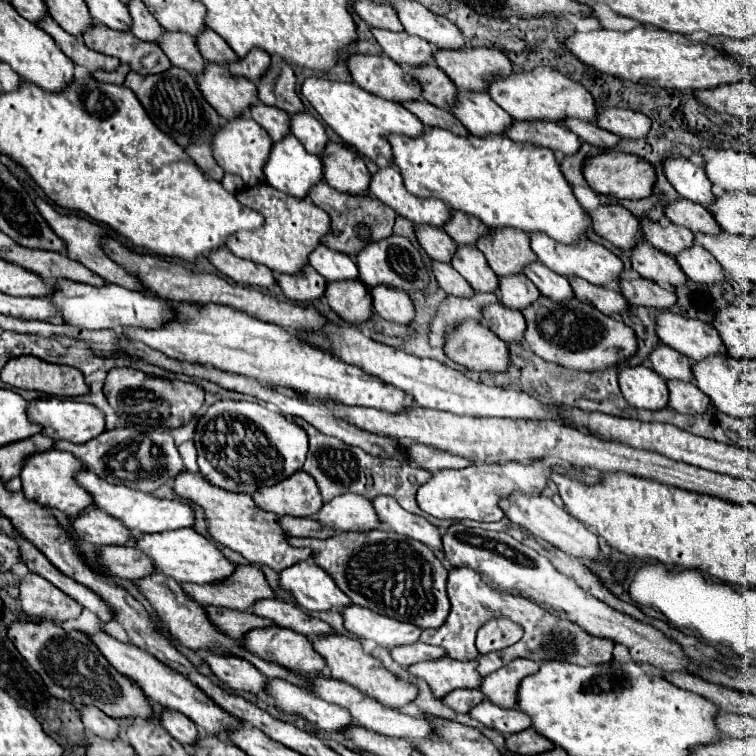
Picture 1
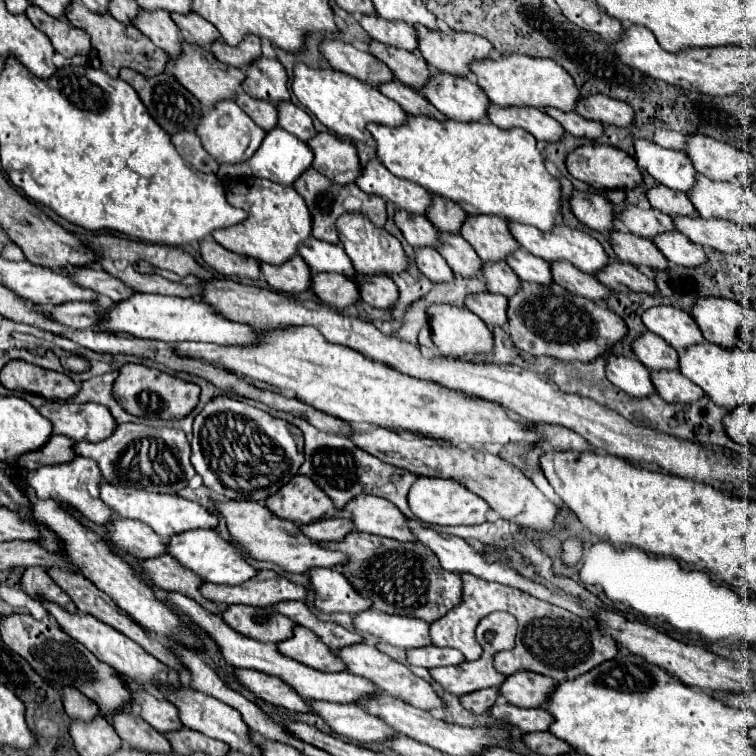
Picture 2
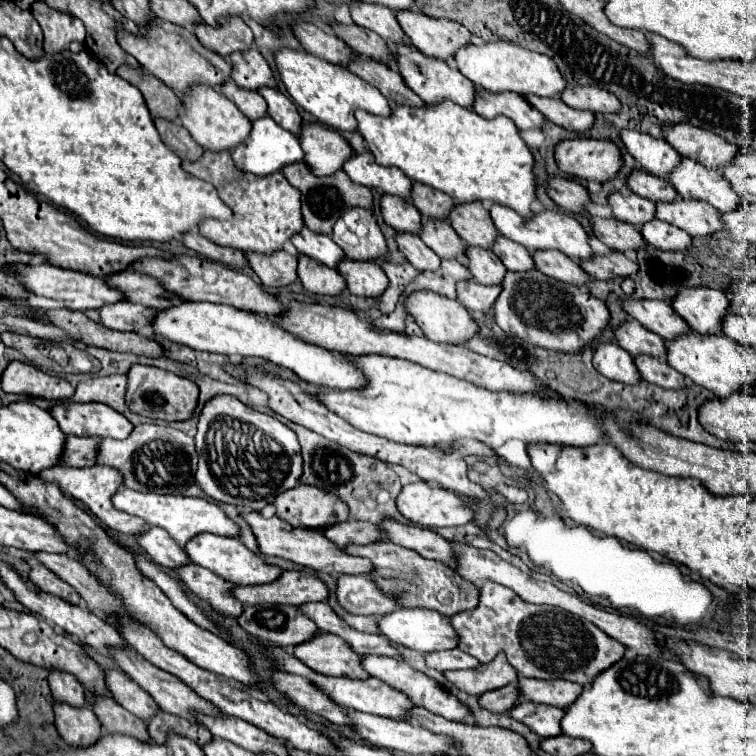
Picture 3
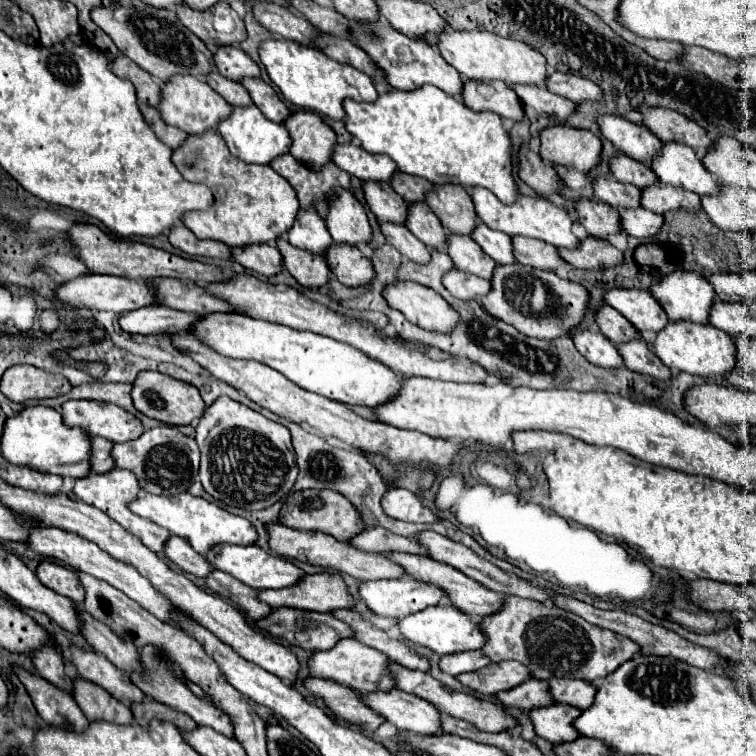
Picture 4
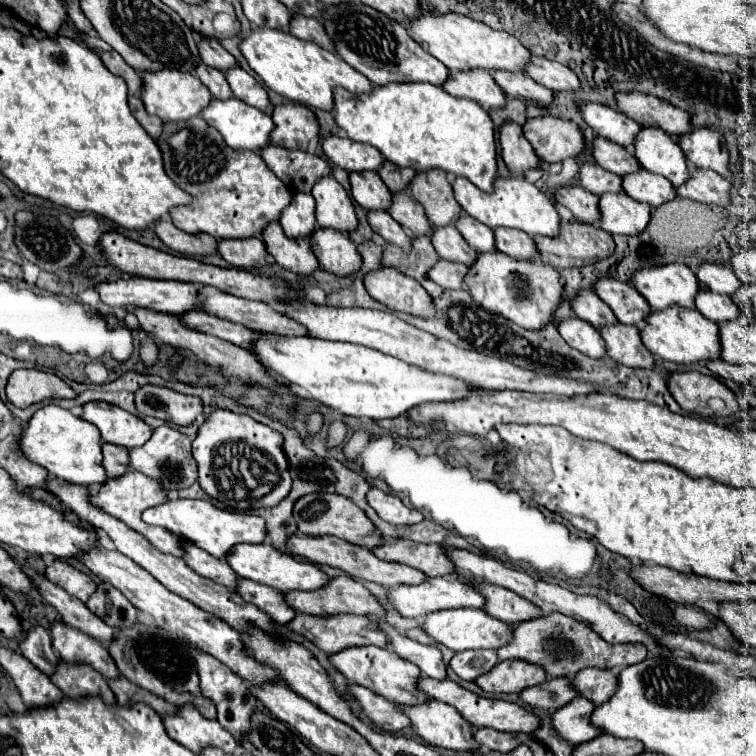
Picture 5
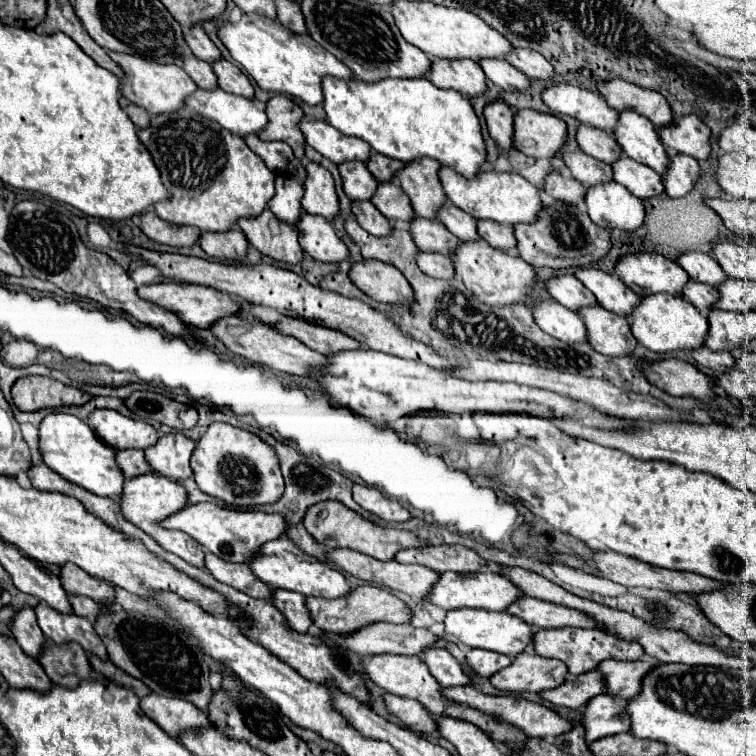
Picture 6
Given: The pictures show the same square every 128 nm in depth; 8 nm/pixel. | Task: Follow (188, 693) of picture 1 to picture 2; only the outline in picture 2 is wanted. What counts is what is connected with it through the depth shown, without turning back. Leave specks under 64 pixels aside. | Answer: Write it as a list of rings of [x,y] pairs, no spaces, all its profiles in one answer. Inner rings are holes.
[[[40,600],[40,602],[42,602],[42,606],[56,618],[58,626],[60,626],[68,636],[72,636],[74,640],[78,640],[80,644],[84,644],[86,648],[90,648],[90,652],[96,654],[98,660],[110,664],[118,674],[130,676],[130,678],[138,680],[140,684],[146,684],[146,682],[156,684],[156,682],[160,682],[160,680],[162,680],[162,682],[168,682],[168,684],[174,684],[174,686],[178,684],[178,674],[176,674],[172,668],[168,668],[166,664],[162,664],[160,660],[156,660],[152,654],[144,652],[144,648],[140,648],[134,640],[130,640],[128,636],[120,634],[118,630],[114,630],[112,626],[104,624],[102,620],[98,620],[98,618],[94,618],[94,616],[90,616],[90,614],[80,614],[80,612],[70,614],[68,610],[64,610],[64,608],[60,608],[60,606],[52,604],[52,602],[46,602],[46,600]]]

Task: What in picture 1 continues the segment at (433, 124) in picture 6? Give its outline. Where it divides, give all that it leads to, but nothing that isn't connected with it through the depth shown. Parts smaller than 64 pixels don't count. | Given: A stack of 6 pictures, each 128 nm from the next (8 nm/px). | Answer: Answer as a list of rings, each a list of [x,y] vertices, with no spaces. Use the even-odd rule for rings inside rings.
[[[426,128],[420,136],[410,138],[402,134],[388,134],[386,140],[392,146],[392,162],[398,166],[408,192],[420,198],[440,198],[454,210],[476,216],[488,228],[512,226],[524,232],[544,232],[552,240],[570,244],[592,226],[592,220],[574,198],[554,154],[546,148],[534,148],[532,144],[516,144],[508,136],[456,136],[444,128]]]

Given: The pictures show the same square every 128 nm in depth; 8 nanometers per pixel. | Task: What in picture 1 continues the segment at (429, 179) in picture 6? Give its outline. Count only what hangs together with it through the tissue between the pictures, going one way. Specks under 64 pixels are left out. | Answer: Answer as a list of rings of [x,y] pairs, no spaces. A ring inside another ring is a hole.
[[[494,228],[488,236],[476,242],[476,248],[486,256],[496,276],[520,274],[526,264],[536,260],[530,248],[528,234],[516,232],[514,228]]]

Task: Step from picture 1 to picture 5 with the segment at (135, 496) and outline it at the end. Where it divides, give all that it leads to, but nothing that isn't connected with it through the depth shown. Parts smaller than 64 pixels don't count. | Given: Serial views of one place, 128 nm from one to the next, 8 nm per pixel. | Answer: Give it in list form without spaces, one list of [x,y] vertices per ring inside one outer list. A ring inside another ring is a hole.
[[[182,498],[168,500],[160,506],[148,508],[142,514],[142,520],[150,526],[162,526],[162,528],[196,544],[198,548],[204,548],[206,552],[210,552],[212,556],[218,556],[218,558],[226,558],[230,548],[236,544],[242,544],[242,542],[262,544],[264,536],[266,536],[264,518],[252,516],[252,514],[232,514],[232,512],[216,508],[214,504],[210,504],[206,500],[182,500]]]

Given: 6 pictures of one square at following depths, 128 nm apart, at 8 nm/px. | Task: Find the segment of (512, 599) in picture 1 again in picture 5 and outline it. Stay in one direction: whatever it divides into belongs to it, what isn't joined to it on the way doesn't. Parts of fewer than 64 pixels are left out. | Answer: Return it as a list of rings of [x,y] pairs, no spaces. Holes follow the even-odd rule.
[[[554,612],[544,618],[514,624],[512,640],[508,646],[502,646],[498,650],[498,656],[500,656],[500,660],[518,658],[518,660],[526,660],[526,662],[544,666],[544,670],[548,672],[550,678],[556,678],[556,676],[572,678],[580,670],[590,668],[590,666],[620,670],[620,668],[638,664],[640,660],[644,660],[648,656],[648,650],[644,644],[608,644],[586,624]]]

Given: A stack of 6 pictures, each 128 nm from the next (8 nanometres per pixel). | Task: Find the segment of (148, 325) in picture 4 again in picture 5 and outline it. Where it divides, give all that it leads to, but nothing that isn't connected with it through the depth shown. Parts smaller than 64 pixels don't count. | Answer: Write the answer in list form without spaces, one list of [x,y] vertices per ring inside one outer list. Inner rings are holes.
[[[204,310],[200,312],[188,312],[184,316],[180,316],[180,320],[194,328],[194,330],[200,330],[204,334],[210,334],[210,336],[216,336],[220,340],[228,340],[230,344],[238,344],[238,348],[244,348],[248,352],[252,352],[252,336],[256,336],[254,330],[250,328],[244,328],[242,324],[234,324],[230,320],[222,320],[218,316],[212,316]]]

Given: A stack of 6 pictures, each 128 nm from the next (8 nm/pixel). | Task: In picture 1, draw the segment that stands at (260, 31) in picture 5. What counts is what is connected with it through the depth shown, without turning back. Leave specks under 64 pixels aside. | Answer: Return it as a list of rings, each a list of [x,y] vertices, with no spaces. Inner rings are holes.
[[[306,78],[302,82],[300,94],[314,106],[314,110],[322,116],[322,120],[350,146],[354,146],[364,156],[376,160],[378,156],[392,158],[390,144],[384,140],[386,134],[408,134],[408,136],[420,136],[424,130],[424,124],[408,112],[402,104],[380,100],[380,96],[372,96],[370,92],[364,92],[364,88],[356,86],[354,82],[332,82],[326,78]]]

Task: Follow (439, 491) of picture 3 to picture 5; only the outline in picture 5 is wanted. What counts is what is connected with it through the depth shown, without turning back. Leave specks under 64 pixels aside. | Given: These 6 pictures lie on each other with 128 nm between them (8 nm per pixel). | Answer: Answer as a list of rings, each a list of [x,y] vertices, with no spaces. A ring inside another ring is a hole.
[[[370,488],[366,500],[374,508],[374,512],[388,524],[418,524],[422,520],[422,514],[418,510],[408,508],[398,496],[386,494],[378,488]]]

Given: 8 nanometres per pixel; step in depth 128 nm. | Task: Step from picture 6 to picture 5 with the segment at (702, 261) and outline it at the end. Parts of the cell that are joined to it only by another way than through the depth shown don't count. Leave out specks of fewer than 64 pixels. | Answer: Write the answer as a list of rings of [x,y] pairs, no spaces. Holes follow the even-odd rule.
[[[702,262],[702,264],[698,264],[696,276],[698,276],[702,290],[708,288],[712,292],[732,296],[740,288],[740,280],[736,278],[736,274],[732,272],[730,266],[720,266],[714,262]]]

